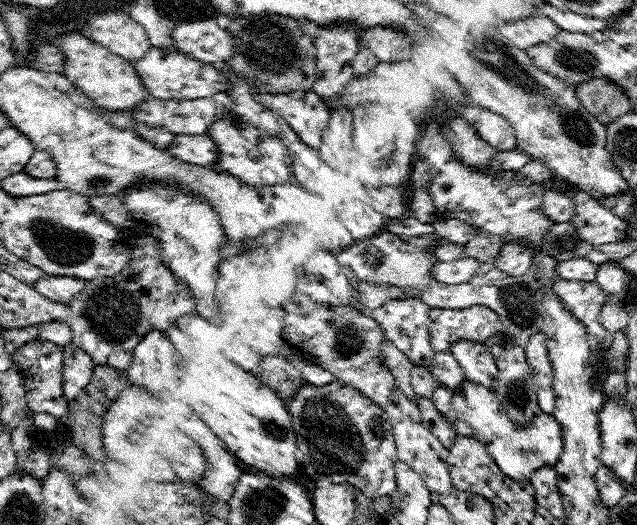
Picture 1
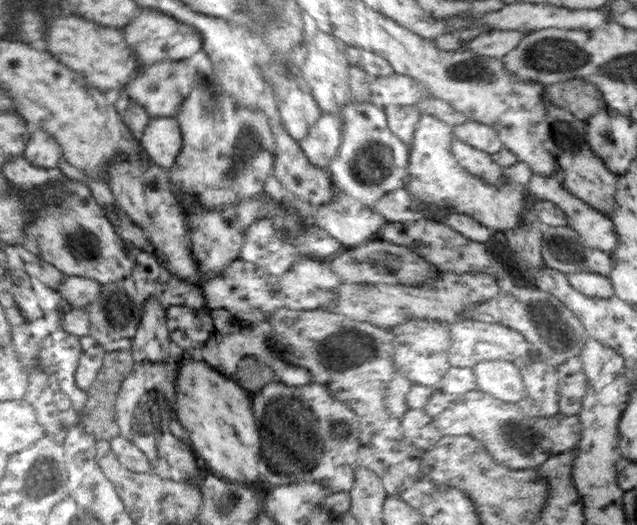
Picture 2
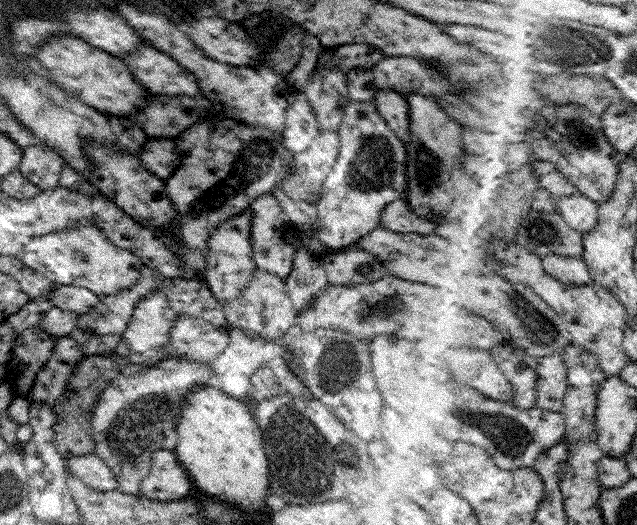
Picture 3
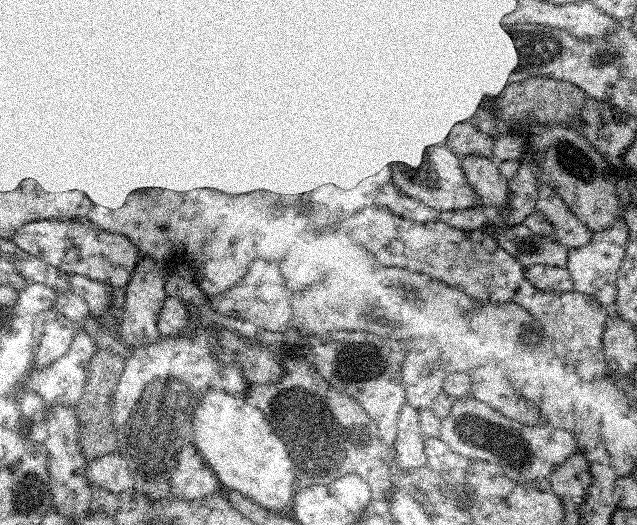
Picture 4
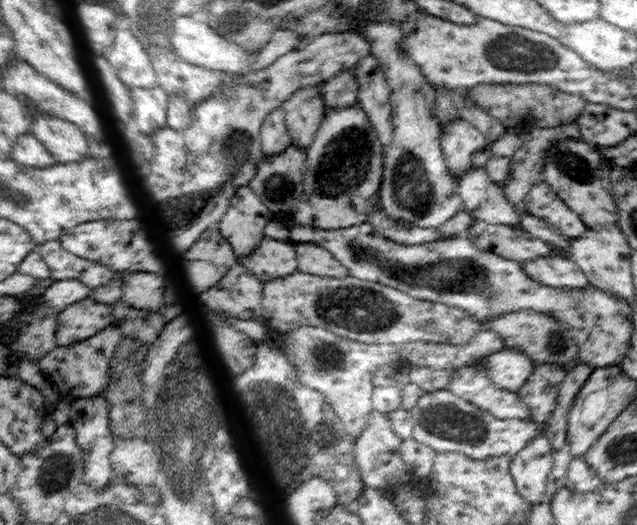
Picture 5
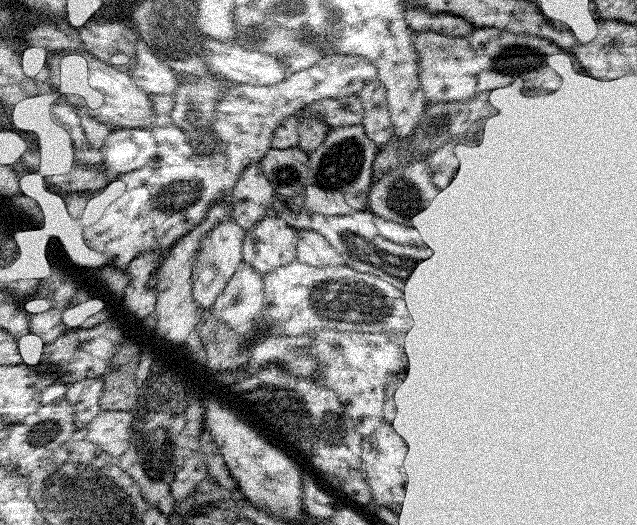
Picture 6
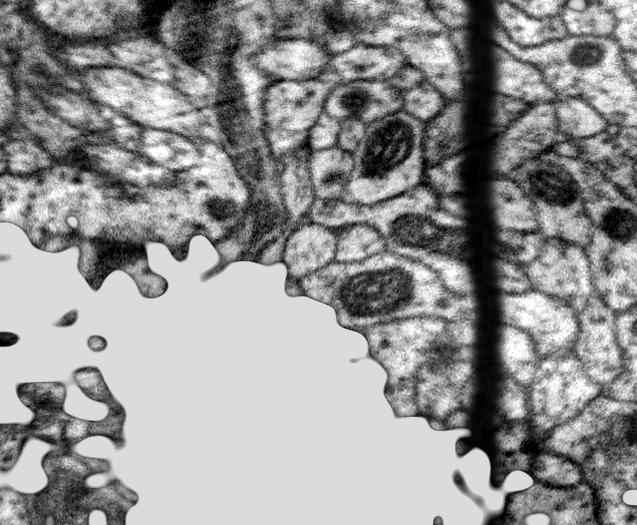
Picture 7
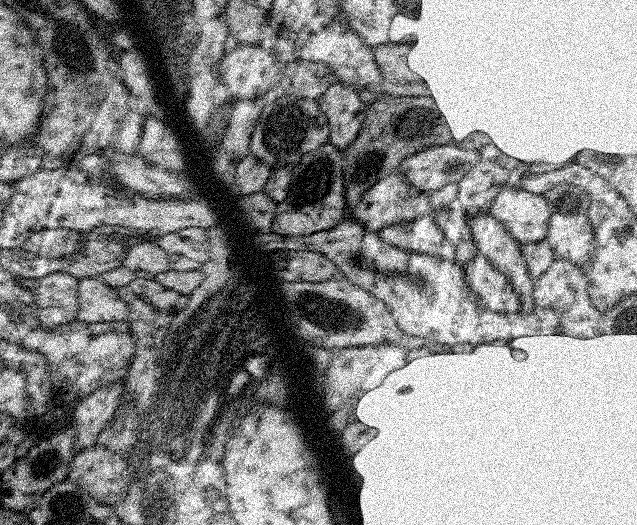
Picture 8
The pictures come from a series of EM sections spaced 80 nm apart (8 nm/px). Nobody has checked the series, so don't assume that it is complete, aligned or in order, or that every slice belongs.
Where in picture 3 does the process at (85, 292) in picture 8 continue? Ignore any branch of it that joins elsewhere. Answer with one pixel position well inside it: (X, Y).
(32, 350)

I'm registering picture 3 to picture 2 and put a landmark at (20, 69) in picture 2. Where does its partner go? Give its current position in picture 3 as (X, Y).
(8, 79)

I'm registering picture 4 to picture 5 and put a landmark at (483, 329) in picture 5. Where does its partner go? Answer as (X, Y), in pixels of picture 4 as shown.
(477, 328)

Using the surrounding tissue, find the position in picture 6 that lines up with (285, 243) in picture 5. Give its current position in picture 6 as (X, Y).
(292, 231)

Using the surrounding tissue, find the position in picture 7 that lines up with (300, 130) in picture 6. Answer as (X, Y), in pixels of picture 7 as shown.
(343, 121)

